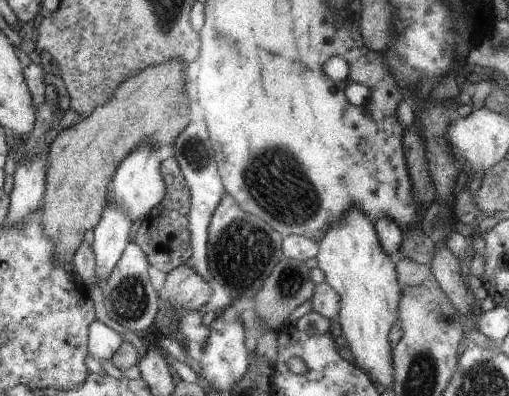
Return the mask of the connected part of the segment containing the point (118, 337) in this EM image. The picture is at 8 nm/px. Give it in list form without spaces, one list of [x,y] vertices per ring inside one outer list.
[[[94,319],[89,327],[87,356],[92,356],[98,361],[106,360],[120,348],[124,340],[124,336],[115,329]]]

